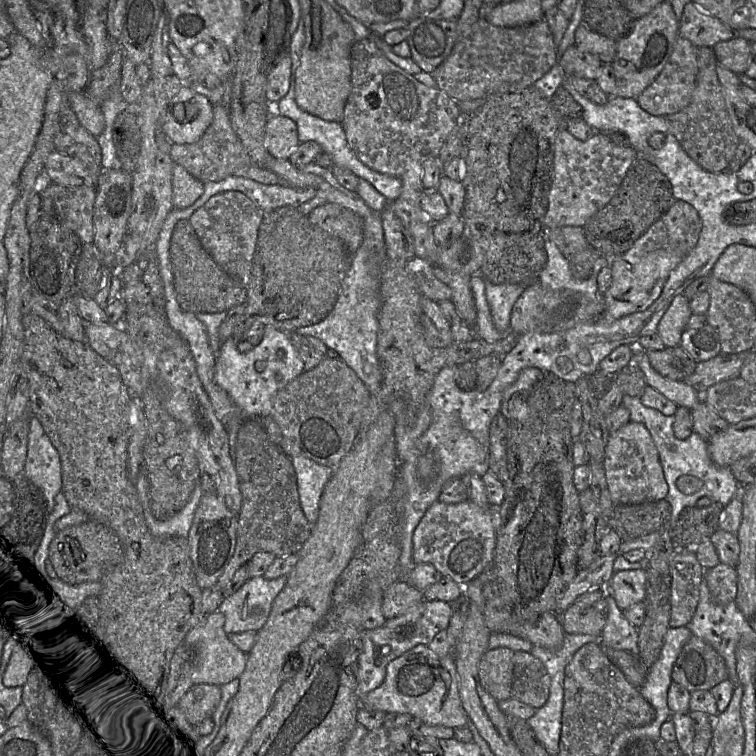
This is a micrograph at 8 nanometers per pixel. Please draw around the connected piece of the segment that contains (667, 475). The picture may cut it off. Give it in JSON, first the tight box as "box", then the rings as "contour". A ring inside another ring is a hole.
{"box":[621,395,741,527],"contour":[[[624,395],[621,405],[628,409],[630,421],[642,423],[646,426],[657,448],[664,478],[668,485],[665,500],[671,506],[669,527],[674,527],[680,513],[685,508],[696,507],[697,501],[703,497],[719,502],[725,507],[734,497],[737,496],[741,499],[741,484],[733,477],[728,467],[719,467],[712,462],[708,454],[707,441],[699,434],[693,432],[684,440],[676,438],[673,432],[674,415],[666,416],[656,409],[644,406],[640,397]],[[684,475],[691,475],[701,479],[703,482],[702,488],[691,495],[680,492],[677,488],[677,481]]]}

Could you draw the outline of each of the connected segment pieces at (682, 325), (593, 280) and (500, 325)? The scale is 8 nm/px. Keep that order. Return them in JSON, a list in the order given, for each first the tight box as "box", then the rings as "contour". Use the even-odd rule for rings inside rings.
[{"box":[657,294,691,347],"contour":[[[683,294],[676,295],[657,328],[666,347],[680,345],[682,332],[686,329],[691,315],[689,300]]]},{"box":[538,236,610,295],"contour":[[[545,236],[545,249],[547,261],[538,281],[553,289],[568,289],[584,295],[598,293],[598,273],[604,266],[610,264],[608,260],[610,257],[599,255],[593,265],[591,275],[586,279],[578,279],[573,276],[569,262],[560,252],[557,245],[547,236]]]},{"box":[483,278,526,332],"contour":[[[486,278],[483,280],[495,328],[500,332],[510,330],[512,307],[526,287],[521,284],[494,284]]]}]

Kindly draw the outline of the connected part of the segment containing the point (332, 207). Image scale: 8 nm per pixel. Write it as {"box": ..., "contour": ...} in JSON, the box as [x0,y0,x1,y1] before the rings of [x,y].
{"box":[308,202,364,255],"contour":[[[326,202],[308,215],[314,226],[339,238],[354,255],[364,241],[364,222],[355,212],[338,204]]]}

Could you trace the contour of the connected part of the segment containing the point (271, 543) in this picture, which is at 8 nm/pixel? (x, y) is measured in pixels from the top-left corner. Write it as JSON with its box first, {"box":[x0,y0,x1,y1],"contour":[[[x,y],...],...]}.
{"box":[216,417,311,590],"contour":[[[249,417],[239,427],[234,444],[234,466],[242,494],[242,506],[238,514],[235,549],[216,584],[221,590],[229,585],[235,572],[257,552],[270,552],[276,557],[297,554],[311,534],[311,525],[300,506],[292,460],[270,439],[260,418]]]}

